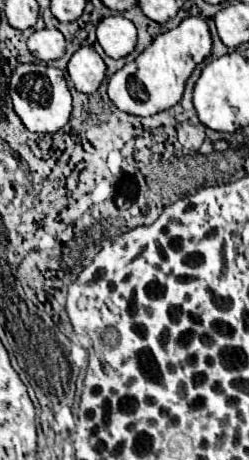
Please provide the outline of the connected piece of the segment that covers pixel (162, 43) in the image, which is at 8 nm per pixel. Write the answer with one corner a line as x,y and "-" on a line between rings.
185,18
177,28
157,36
153,44
135,58
135,62
109,78
109,98
119,110
133,116
155,116
157,112
169,110
183,98
187,78
211,54
211,48
213,40
207,22
201,18

